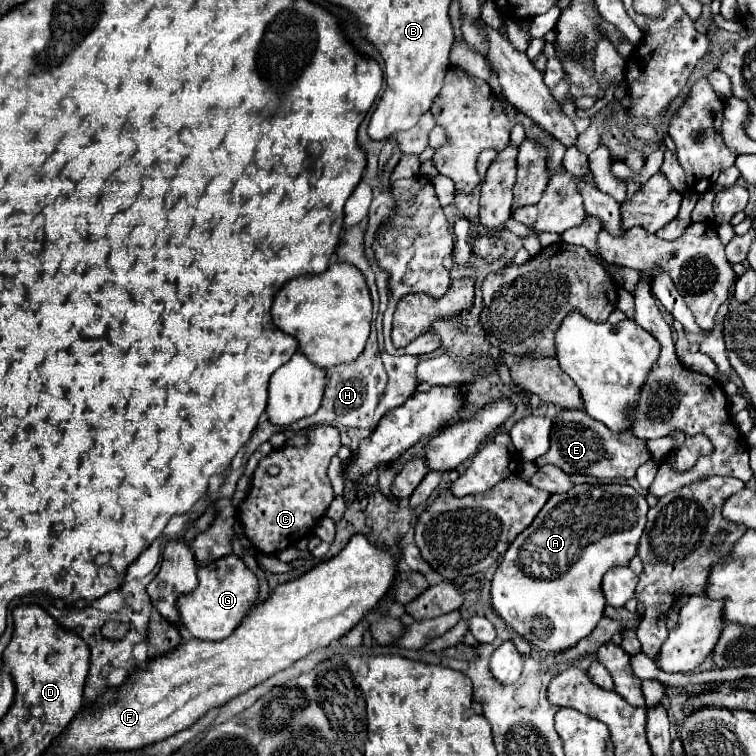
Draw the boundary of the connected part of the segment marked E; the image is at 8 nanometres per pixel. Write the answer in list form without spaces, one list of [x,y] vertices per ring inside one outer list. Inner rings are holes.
[[[560,411],[554,417],[552,433],[550,433],[550,449],[536,459],[536,465],[556,465],[568,475],[592,475],[598,479],[616,479],[624,477],[630,479],[636,475],[636,469],[650,459],[646,449],[646,441],[632,435],[632,431],[608,431],[602,423],[596,423],[584,411]]]

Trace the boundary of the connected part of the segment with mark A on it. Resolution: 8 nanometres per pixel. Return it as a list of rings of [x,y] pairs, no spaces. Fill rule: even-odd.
[[[574,485],[568,493],[552,493],[532,525],[514,539],[494,573],[496,613],[542,651],[558,653],[574,647],[604,617],[602,577],[610,567],[628,565],[636,555],[646,511],[646,499],[628,485]],[[560,513],[602,513],[602,519],[586,523]]]

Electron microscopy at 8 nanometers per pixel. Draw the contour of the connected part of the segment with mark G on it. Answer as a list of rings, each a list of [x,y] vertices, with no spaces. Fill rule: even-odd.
[[[228,555],[228,557],[222,557],[222,559],[214,561],[214,563],[198,567],[198,581],[200,581],[198,587],[190,595],[180,597],[180,601],[178,601],[178,611],[182,615],[182,623],[192,633],[192,637],[196,637],[196,639],[202,639],[202,641],[220,641],[220,639],[226,639],[228,635],[232,635],[232,631],[248,615],[248,611],[250,611],[248,607],[256,605],[256,601],[258,601],[258,579],[244,565],[242,559],[238,559],[236,555]]]

